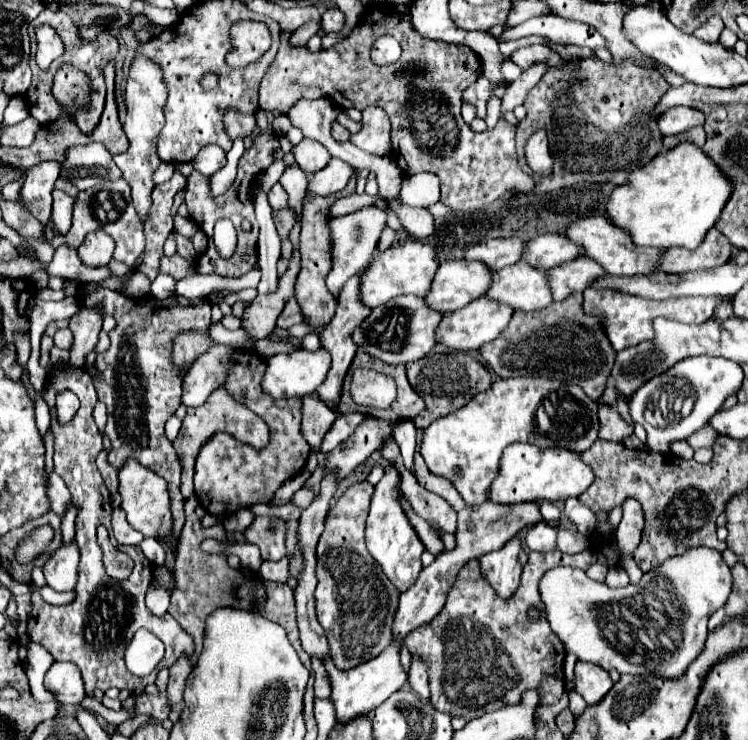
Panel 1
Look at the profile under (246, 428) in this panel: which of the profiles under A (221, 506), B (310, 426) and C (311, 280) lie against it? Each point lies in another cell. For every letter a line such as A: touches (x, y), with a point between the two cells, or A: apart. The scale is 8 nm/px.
A: touches (232, 433)
B: apart
C: apart

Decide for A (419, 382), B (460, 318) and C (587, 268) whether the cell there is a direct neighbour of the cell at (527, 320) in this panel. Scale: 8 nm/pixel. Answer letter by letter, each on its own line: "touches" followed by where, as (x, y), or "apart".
A: touches (484, 363)
B: touches (499, 334)
C: touches (568, 295)

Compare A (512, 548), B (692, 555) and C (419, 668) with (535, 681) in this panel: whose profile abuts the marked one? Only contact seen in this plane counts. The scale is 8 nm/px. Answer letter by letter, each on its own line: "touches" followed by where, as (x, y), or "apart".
A: touches (492, 586)
B: touches (545, 606)
C: touches (428, 672)

